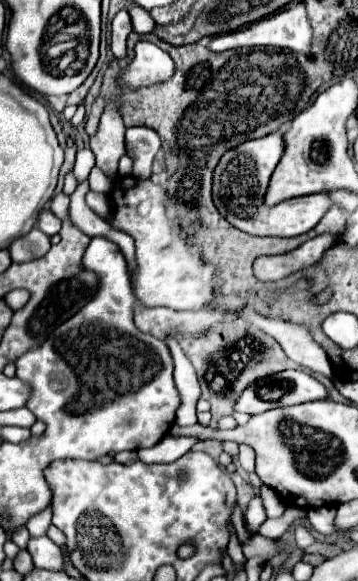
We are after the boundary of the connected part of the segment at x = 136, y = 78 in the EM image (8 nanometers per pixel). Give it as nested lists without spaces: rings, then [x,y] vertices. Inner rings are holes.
[[[138,42],[134,48],[134,60],[130,66],[120,74],[120,84],[126,84],[130,88],[140,86],[152,86],[158,82],[164,82],[164,74],[174,74],[174,60],[160,50],[152,42]]]

